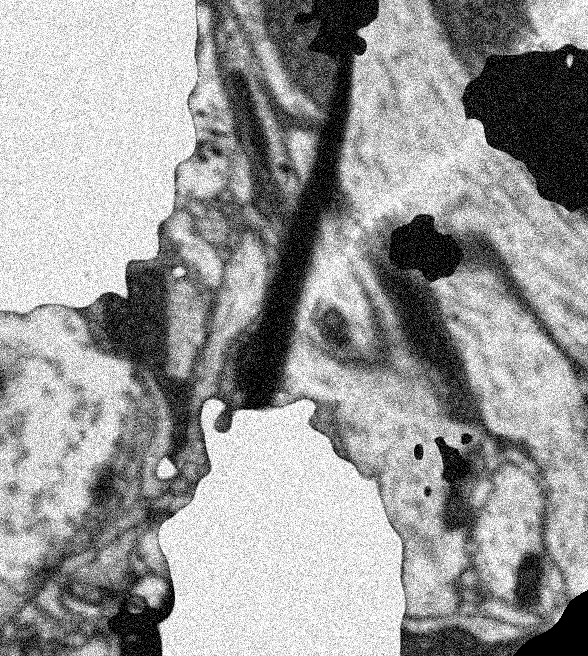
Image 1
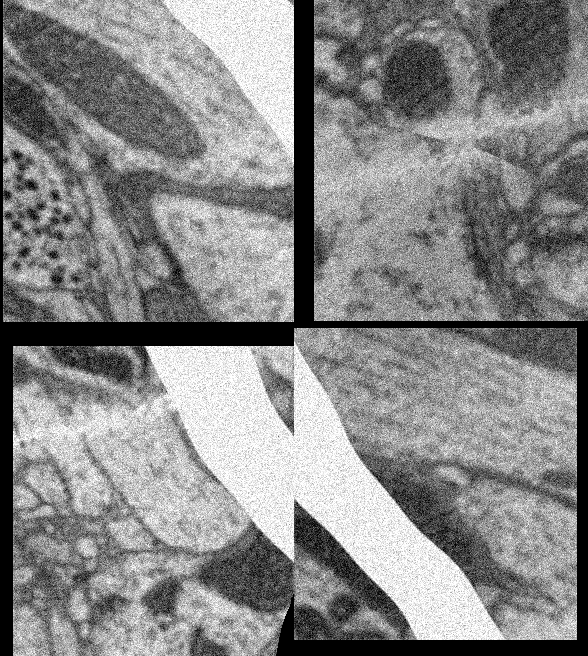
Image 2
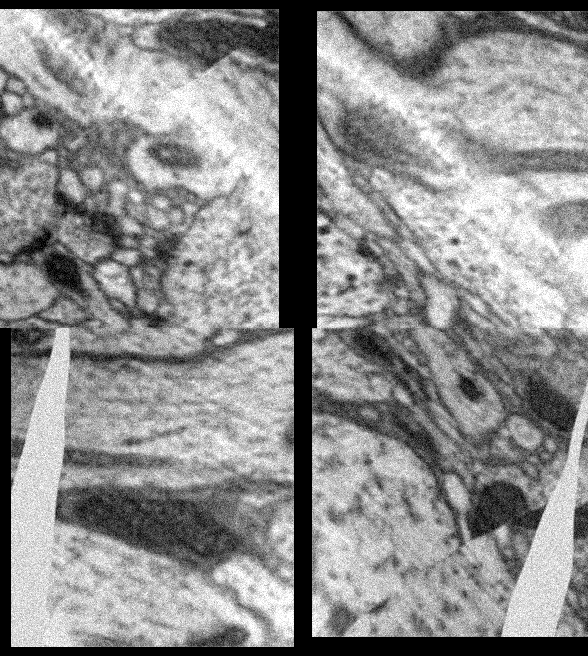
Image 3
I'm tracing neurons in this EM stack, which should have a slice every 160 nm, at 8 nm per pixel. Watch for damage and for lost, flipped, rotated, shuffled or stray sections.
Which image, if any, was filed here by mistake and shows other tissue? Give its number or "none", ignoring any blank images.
none

